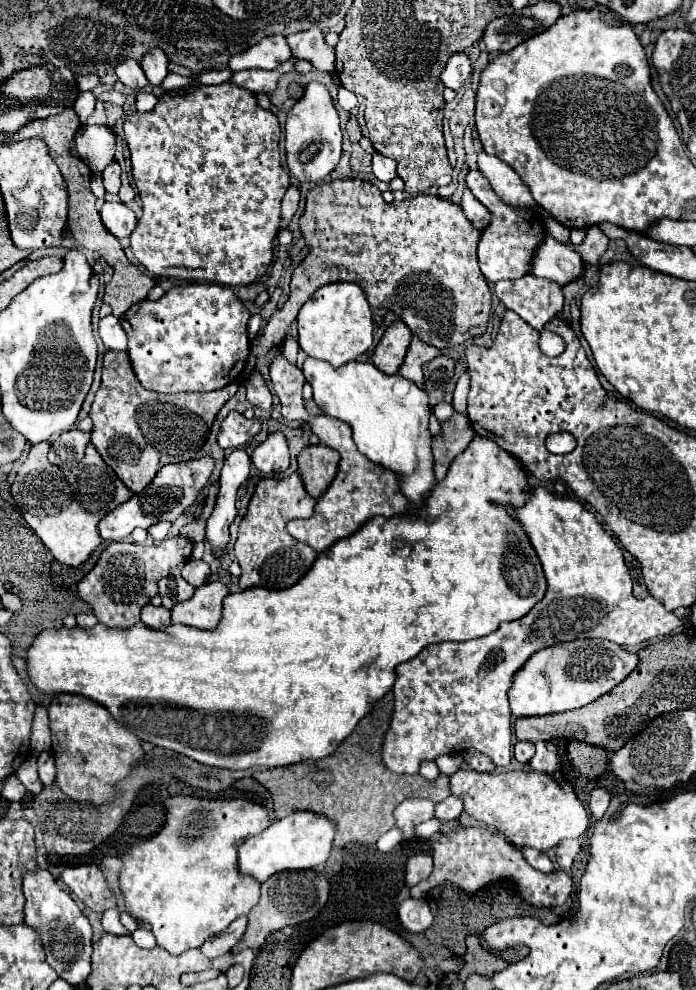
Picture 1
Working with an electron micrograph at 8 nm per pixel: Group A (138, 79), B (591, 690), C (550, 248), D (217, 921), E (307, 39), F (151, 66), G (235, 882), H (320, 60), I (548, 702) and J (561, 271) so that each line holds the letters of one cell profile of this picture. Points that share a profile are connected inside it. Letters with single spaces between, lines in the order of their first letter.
A
B I
C J
D G
E H
F

